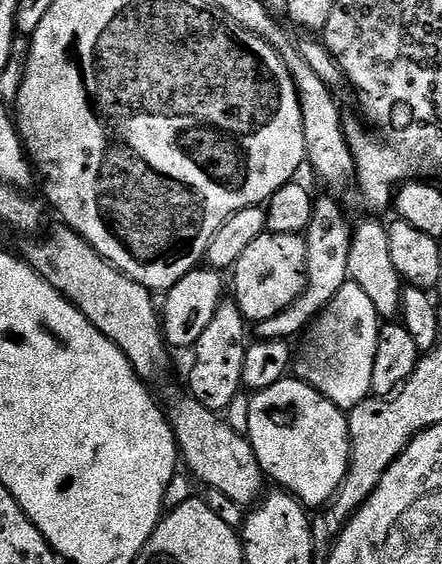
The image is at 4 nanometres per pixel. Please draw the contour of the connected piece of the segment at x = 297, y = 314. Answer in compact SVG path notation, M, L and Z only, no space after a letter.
M320 197L316 199L313 219L303 237L307 248L305 277L311 280L311 288L306 288L287 309L279 312L279 316L271 316L271 320L256 323L255 330L258 334L256 337L260 341L293 340L293 337L296 339L313 319L327 308L327 304L331 304L335 292L339 292L339 288L343 288L343 284L349 281L347 252L353 239L353 231L350 223L345 223L344 212L331 199Z

